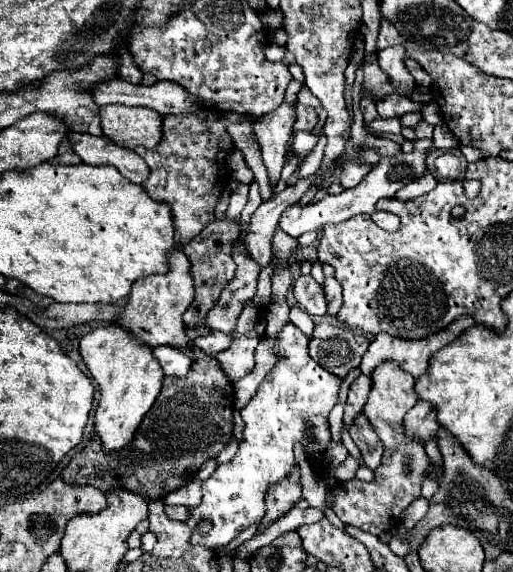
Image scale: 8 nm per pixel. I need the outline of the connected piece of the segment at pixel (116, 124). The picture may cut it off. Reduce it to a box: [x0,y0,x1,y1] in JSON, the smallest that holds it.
[101,105,161,149]

